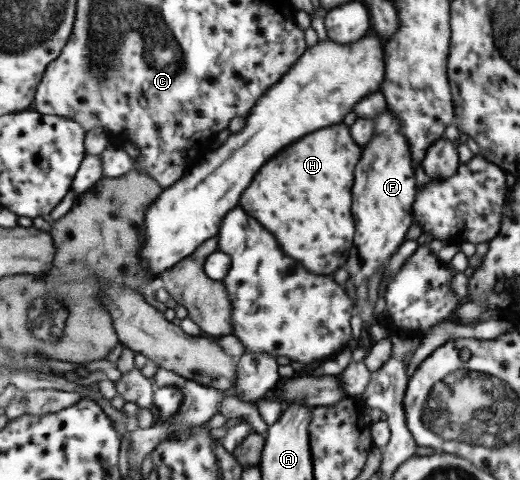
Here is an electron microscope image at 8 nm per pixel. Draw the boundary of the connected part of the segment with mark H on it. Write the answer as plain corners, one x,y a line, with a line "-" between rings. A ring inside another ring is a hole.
341,123
335,127
327,127
323,131
315,131
311,135
305,135
285,151
281,151
259,175
255,177
255,183
246,189
240,202
240,206
257,218
275,237
279,237
279,243
283,243
283,249
293,259
301,261
307,270
319,275
329,275
337,271
339,267
346,267
349,253
354,248
355,219
353,219
353,183
355,183
355,167
361,159
363,147
355,143
351,129

